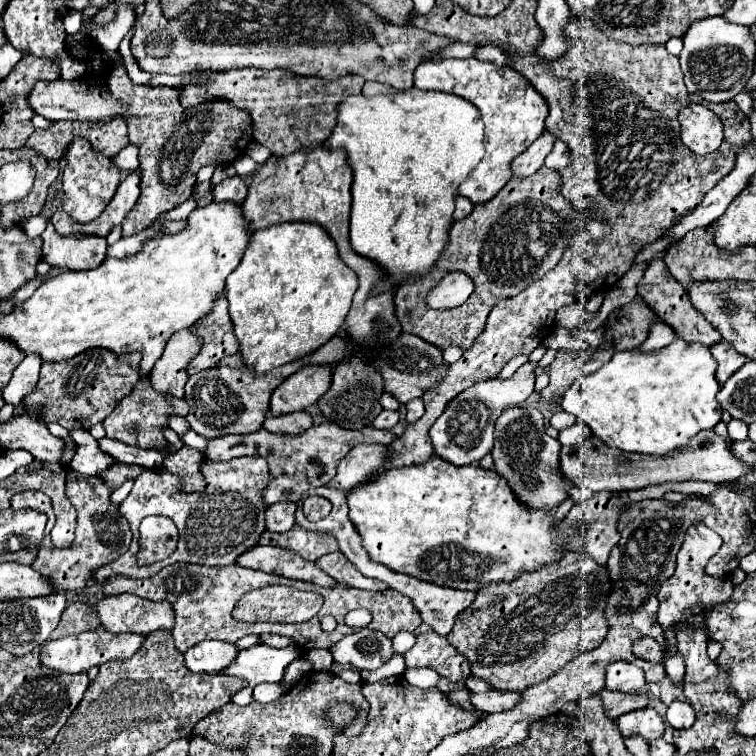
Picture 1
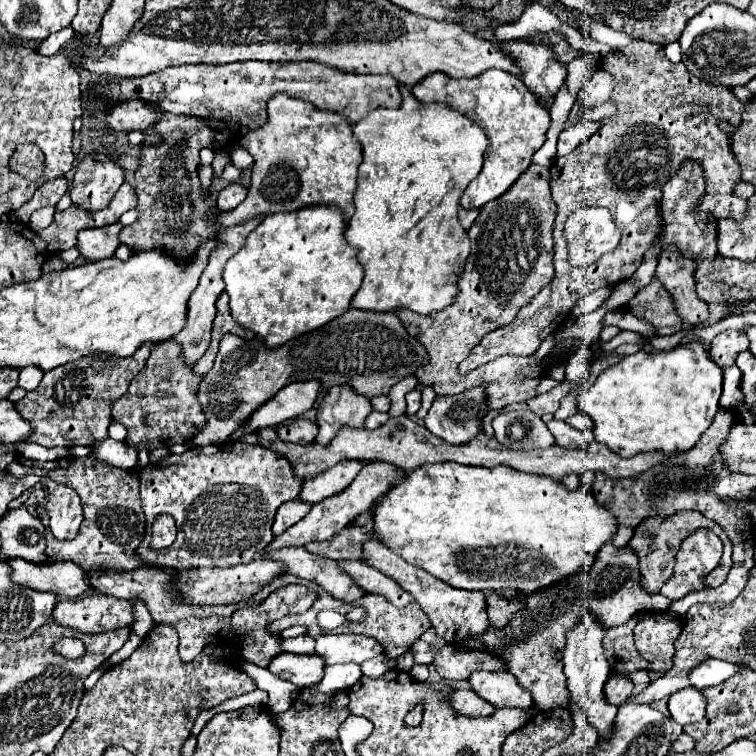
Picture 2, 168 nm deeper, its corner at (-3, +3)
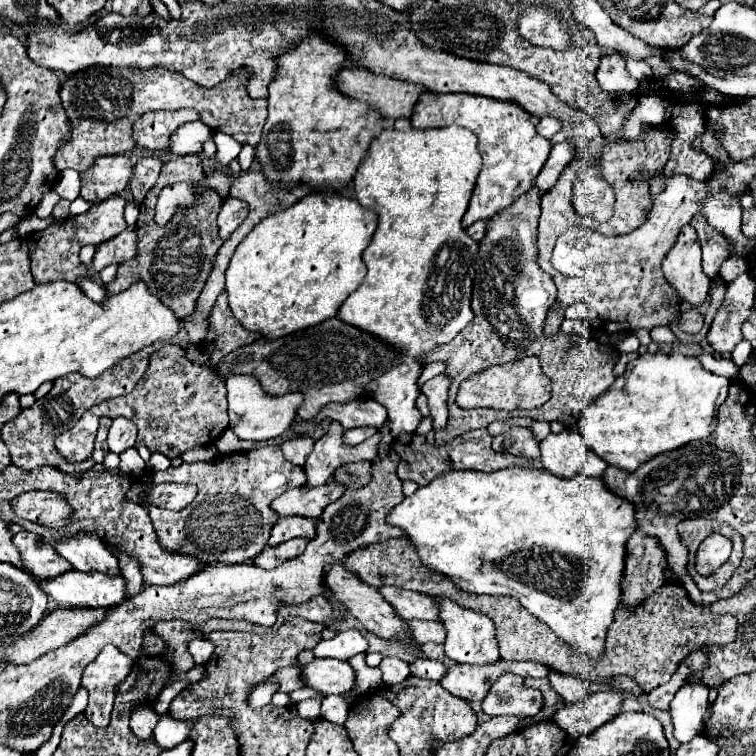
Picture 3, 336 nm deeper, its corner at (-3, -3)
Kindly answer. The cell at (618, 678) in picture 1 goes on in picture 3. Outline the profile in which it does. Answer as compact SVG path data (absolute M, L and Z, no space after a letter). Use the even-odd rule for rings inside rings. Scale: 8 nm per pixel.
M600 692L592 694L586 700L564 706L554 714L554 722L568 736L584 736L612 720L622 704L622 696L616 692Z

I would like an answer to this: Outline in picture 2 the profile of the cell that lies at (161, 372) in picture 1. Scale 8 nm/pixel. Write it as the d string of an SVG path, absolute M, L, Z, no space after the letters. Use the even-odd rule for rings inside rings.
M246 222L246 224L240 224L240 226L232 226L228 230L220 230L220 238L222 238L222 246L212 252L212 258L200 278L200 284L196 286L196 290L192 292L190 296L190 302L188 302L188 320L186 320L186 326L172 338L176 340L180 346L182 346L182 358L184 358L184 366L186 368L192 368L200 356L204 356L204 352L208 350L210 346L210 330L212 330L212 322L214 322L214 314L216 314L216 300L218 296L222 294L224 290L224 280L222 280L222 272L224 272L224 266L226 262L236 254L236 250L240 250L246 242L246 236L252 232L252 228L256 228L258 224L256 222Z

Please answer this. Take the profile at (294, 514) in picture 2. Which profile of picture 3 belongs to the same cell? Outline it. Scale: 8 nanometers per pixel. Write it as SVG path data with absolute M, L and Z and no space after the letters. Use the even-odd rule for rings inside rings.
M286 516L284 520L278 520L272 528L272 534L268 538L268 546L278 546L292 538L308 538L312 540L316 536L316 522L300 516Z

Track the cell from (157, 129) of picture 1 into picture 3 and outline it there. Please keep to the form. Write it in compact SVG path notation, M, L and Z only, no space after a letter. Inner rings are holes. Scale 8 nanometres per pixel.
M180 156L162 166L160 178L152 186L152 190L146 194L144 202L140 204L140 216L136 222L136 234L138 234L138 256L136 260L128 260L118 268L116 280L112 280L106 286L106 296L116 296L130 288L134 282L144 282L158 300L168 306L178 320L184 320L196 310L196 300L206 286L206 280L212 272L214 258L218 248L222 246L222 240L218 238L218 212L220 212L220 196L214 196L214 190L208 188L202 202L192 208L192 212L186 212L184 216L176 216L172 224L166 224L164 228L154 224L154 204L160 194L160 188L164 188L164 180L182 180L182 182L202 182L204 170L198 160L198 156Z

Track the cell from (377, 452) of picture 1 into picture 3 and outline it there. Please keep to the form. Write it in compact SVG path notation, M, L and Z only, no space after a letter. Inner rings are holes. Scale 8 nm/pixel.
M324 484L320 488L292 488L276 500L272 500L270 508L276 512L278 520L284 516L304 516L304 518L318 518L324 508L342 496L344 488L336 488L336 484Z

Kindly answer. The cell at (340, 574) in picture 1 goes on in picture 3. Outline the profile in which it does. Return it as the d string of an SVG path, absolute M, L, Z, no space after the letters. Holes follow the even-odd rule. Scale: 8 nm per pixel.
M380 588L380 594L394 604L394 608L404 616L404 620L440 620L438 604L418 592L408 592L404 588Z

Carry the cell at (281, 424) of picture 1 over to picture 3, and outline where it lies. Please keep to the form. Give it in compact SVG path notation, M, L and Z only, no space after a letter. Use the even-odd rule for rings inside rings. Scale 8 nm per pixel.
M298 436L298 438L292 438L292 440L286 440L280 448L284 452L284 458L296 466L304 466L308 454L312 452L312 444L314 440L308 438L308 436Z

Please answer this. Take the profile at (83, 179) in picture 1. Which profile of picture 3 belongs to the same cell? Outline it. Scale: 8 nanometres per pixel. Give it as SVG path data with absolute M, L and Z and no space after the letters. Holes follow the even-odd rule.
M108 154L94 158L94 164L80 174L80 196L92 204L104 202L120 194L132 178L132 162L124 154Z

